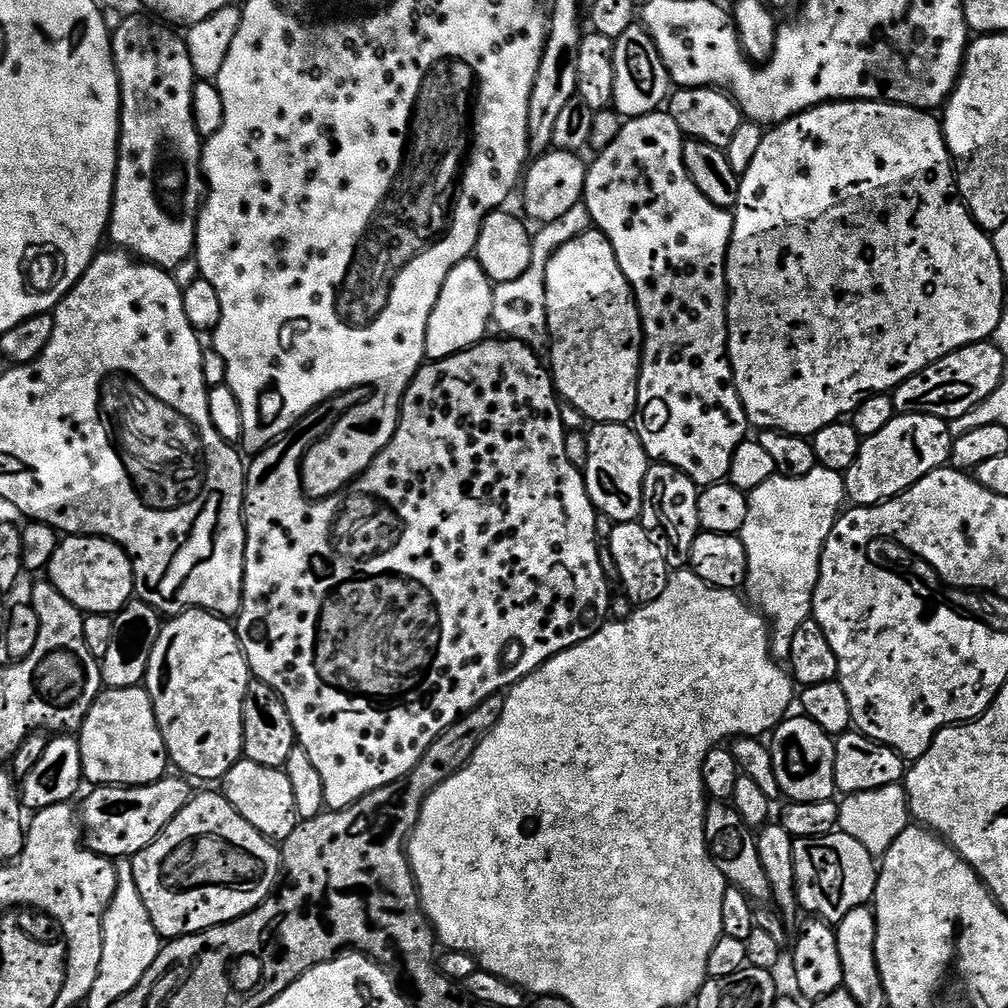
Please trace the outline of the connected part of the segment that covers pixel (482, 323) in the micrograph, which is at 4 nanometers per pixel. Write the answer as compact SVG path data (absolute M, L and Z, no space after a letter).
M475 258L458 262L450 274L446 274L446 282L442 286L442 294L438 294L438 302L430 314L430 322L426 326L425 357L429 361L445 360L467 348L473 348L489 335L488 326L492 319L492 294L494 282L486 274L486 270Z

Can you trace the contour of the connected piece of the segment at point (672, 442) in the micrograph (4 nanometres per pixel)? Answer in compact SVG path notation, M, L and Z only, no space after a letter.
M657 110L645 116L631 117L621 127L618 138L606 146L595 157L593 164L587 165L588 173L584 183L584 198L582 203L588 208L593 225L610 242L614 254L618 258L618 266L622 274L632 287L632 294L636 298L636 309L640 312L640 327L642 329L642 351L640 354L640 385L638 386L638 415L634 420L634 431L639 436L642 446L646 450L649 461L658 464L669 464L682 474L686 474L698 486L719 484L727 477L730 462L734 452L746 439L750 432L748 415L736 393L736 384L732 380L732 363L728 361L728 247L732 241L733 213L726 208L714 206L694 182L690 182L690 174L686 174L686 166L682 158L685 135L680 131L678 122L674 122L672 113L667 110Z

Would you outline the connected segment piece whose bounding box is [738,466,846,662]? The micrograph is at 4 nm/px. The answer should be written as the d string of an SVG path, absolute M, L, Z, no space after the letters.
M817 466L802 478L779 474L771 476L766 482L762 482L762 486L747 493L747 497L746 522L738 534L746 546L748 559L748 573L742 592L748 603L768 621L772 631L773 657L784 662L791 654L793 634L812 614L814 590L820 577L822 550L830 538L830 530L834 530L836 520L846 504L844 478L839 472Z

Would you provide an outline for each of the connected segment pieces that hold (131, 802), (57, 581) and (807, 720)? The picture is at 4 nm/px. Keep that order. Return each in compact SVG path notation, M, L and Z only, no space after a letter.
M165 775L164 779L153 784L93 787L84 805L78 808L82 840L88 851L107 856L115 862L146 850L146 846L150 846L150 842L154 842L154 838L158 838L158 834L162 834L170 822L174 822L176 815L193 798L193 785L179 775L172 775Z
M64 536L46 569L46 576L74 607L89 616L111 616L134 599L132 557L112 540L100 536Z
M803 714L789 715L771 733L770 747L774 762L774 778L778 778L781 793L792 802L826 802L837 795L835 786L834 766L836 740L829 736L818 722Z

